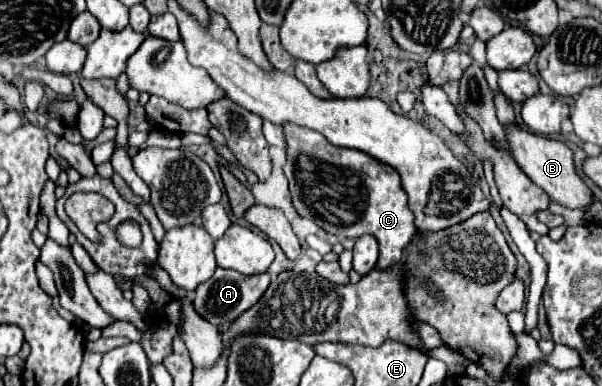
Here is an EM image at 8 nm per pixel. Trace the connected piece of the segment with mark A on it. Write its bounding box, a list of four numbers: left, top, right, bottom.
[193,267,269,327]

